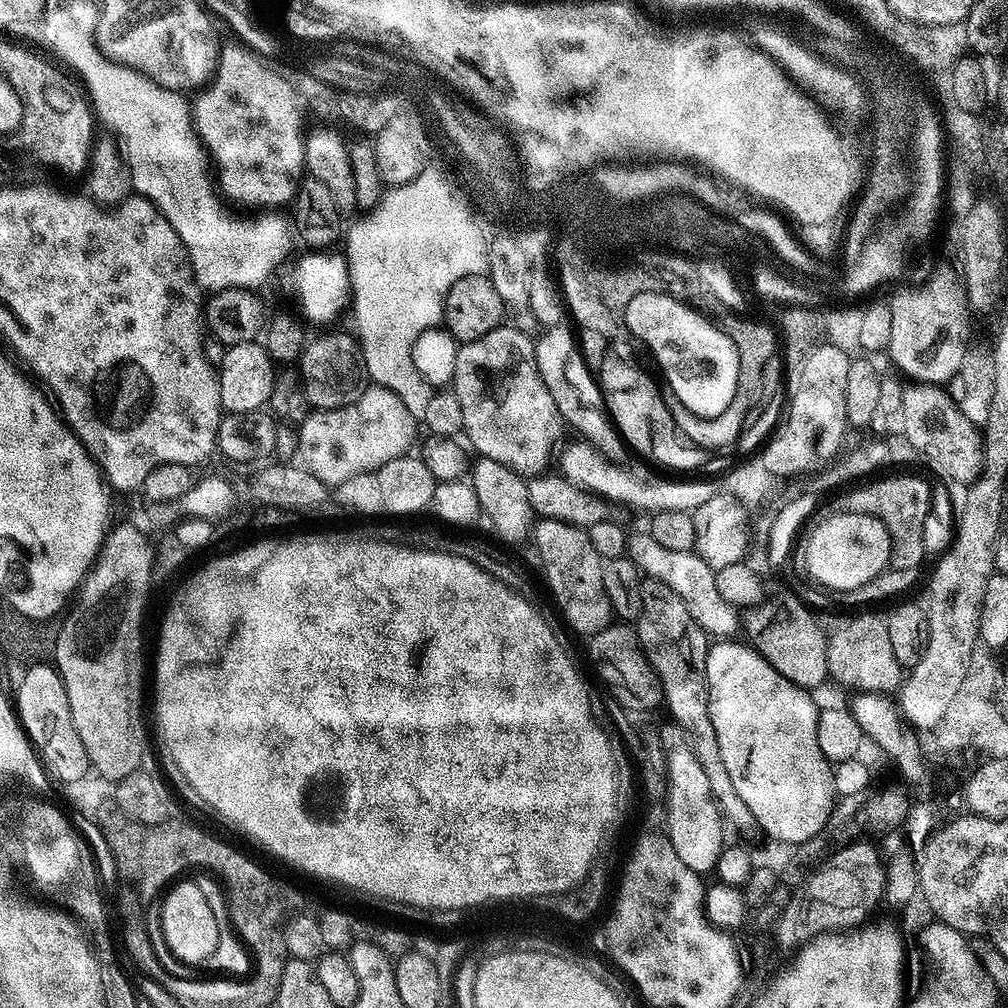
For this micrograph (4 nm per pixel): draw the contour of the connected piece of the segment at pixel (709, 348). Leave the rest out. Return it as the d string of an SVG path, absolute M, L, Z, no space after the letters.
M667 291L640 292L634 296L625 307L623 327L632 331L646 347L652 351L652 356L661 364L660 372L663 383L672 387L672 394L679 400L693 417L709 420L726 406L730 406L730 398L734 398L734 390L738 386L738 350L728 336L727 331L714 328L710 321L700 312L695 312L688 304L667 296Z

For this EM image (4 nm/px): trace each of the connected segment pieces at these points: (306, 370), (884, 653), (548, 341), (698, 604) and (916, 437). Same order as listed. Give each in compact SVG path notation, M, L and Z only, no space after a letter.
M324 332L313 340L311 337L300 354L298 367L306 398L316 410L350 406L358 402L358 398L362 398L364 391L370 387L360 341L352 334L347 336L344 332Z
M856 616L848 620L836 633L827 637L828 645L828 675L836 679L844 688L853 688L853 693L882 692L892 694L901 687L902 669L898 658L894 658L894 649L890 646L890 630L887 619L881 616Z
M561 322L556 325L550 325L545 327L538 335L535 337L534 343L536 346L536 361L538 362L538 374L542 374L542 382L546 382L546 390L550 390L550 398L554 398L554 406L558 410L561 421L565 425L568 424L577 432L579 439L581 441L587 442L592 446L601 456L606 459L611 457L619 458L626 453L626 445L623 440L620 439L619 432L616 431L611 419L603 411L600 412L596 408L580 408L580 396L576 393L576 388L572 385L572 380L568 377L568 359L572 356L572 334L574 338L573 329L567 328L567 323Z
M649 531L629 533L626 539L625 555L632 560L637 569L651 580L662 582L670 588L676 597L690 610L690 618L698 622L703 632L716 638L732 638L741 627L742 620L737 609L719 597L716 586L715 569L707 566L698 558L695 551L684 552L669 550L655 542Z
M912 382L903 387L903 439L924 458L927 466L936 474L937 479L950 484L972 484L979 479L984 468L983 435L977 425L968 420L960 410L957 399L946 392L945 387L937 384Z

